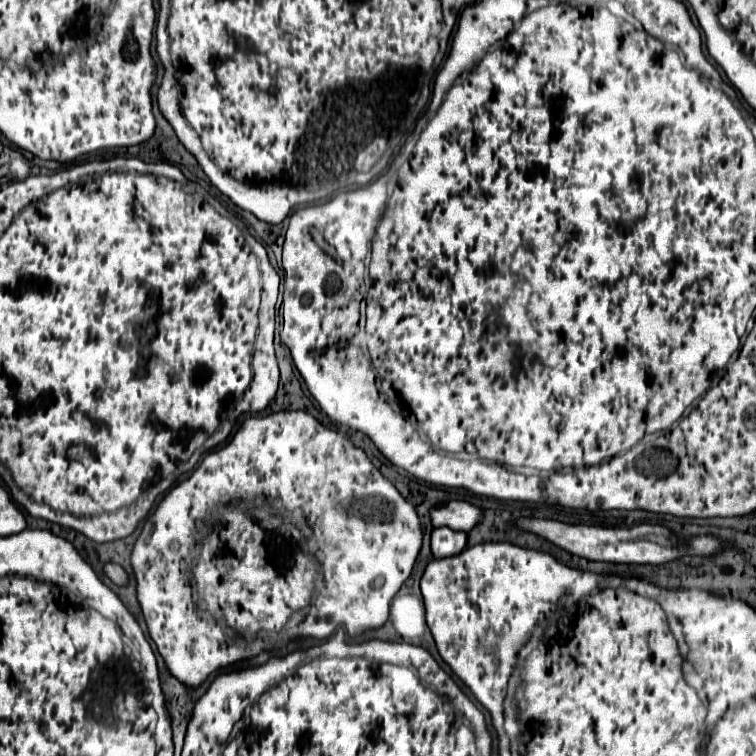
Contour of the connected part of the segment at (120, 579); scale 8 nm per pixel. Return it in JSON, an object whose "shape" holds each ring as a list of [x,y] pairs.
{"shape":[[[105,564],[105,574],[109,576],[109,580],[117,586],[125,586],[129,582],[129,574],[123,570],[123,566],[119,564]]]}

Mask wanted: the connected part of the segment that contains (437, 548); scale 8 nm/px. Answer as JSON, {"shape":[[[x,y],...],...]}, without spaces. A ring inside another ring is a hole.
{"shape":[[[435,528],[431,532],[431,552],[435,558],[455,556],[465,548],[465,532],[455,532],[451,528]]]}

